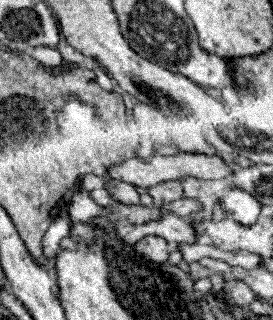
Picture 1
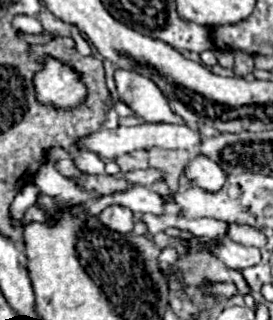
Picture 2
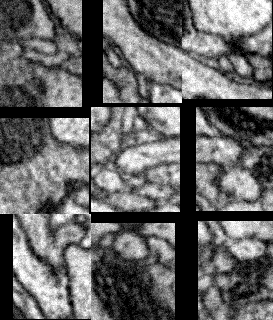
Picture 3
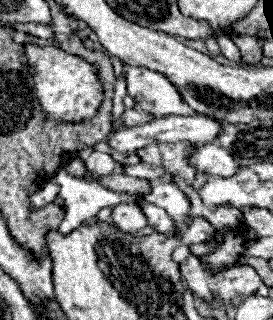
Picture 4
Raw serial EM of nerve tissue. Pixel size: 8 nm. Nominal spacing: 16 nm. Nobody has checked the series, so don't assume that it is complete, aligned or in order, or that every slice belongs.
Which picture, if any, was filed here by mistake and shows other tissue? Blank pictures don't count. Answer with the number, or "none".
none

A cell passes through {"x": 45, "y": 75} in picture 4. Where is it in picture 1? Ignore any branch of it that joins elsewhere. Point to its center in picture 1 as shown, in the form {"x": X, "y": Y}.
{"x": 79, "y": 121}

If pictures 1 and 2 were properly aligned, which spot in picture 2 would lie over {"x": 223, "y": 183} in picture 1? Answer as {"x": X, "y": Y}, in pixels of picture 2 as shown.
{"x": 189, "y": 153}

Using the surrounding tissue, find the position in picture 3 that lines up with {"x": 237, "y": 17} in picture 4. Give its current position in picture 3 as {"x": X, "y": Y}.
{"x": 251, "y": 34}

